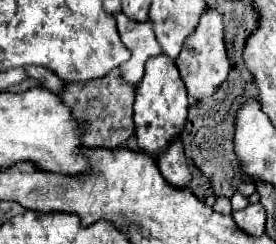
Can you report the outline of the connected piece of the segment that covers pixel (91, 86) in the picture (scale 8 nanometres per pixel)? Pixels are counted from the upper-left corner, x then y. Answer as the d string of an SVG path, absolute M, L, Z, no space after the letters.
M115 68L107 76L89 82L69 82L61 92L63 102L73 110L75 118L85 122L85 146L89 148L117 148L129 140L135 132L133 124L133 102L135 102L135 86L121 78L121 70Z

